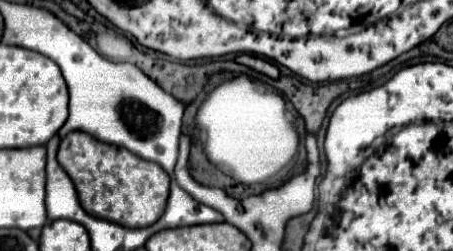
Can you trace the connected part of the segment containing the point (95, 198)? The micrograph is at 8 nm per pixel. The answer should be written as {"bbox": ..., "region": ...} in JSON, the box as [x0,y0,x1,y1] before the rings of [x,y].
{"bbox":[57,131,169,229],"region":[[[73,131],[61,141],[57,161],[71,177],[81,207],[93,217],[137,229],[153,225],[165,211],[169,197],[169,175],[157,163],[145,161],[123,147],[107,145],[87,133]]]}

